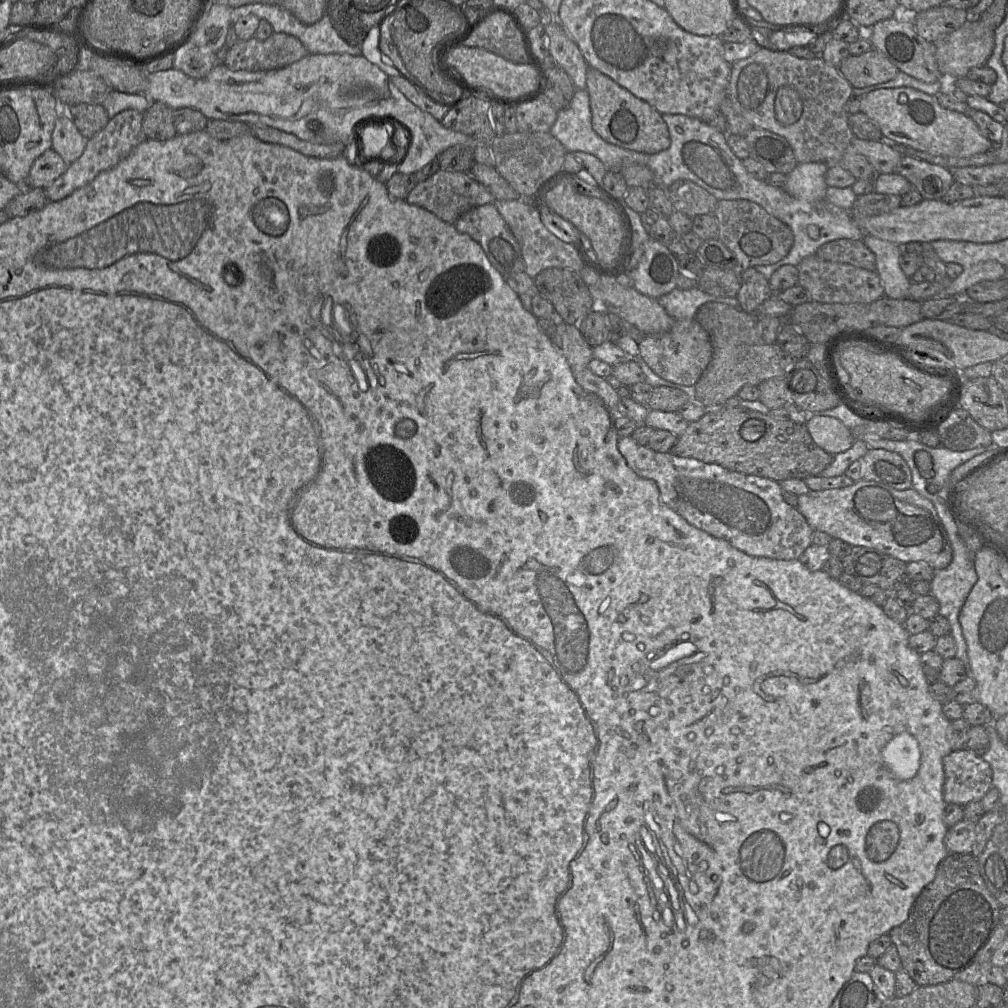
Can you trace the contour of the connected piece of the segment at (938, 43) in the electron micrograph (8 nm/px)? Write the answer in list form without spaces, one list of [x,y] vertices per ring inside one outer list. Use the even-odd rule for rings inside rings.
[[[979,19],[966,20],[960,28],[939,37],[932,44],[940,73],[963,78],[971,68],[985,66],[995,46],[994,30]]]

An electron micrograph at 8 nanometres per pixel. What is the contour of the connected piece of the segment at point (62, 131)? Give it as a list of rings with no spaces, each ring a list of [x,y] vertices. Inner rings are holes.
[[[63,108],[52,133],[52,149],[69,165],[83,154],[88,140],[79,132],[66,108]]]

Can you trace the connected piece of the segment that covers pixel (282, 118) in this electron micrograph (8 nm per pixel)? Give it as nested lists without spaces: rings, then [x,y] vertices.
[[[309,54],[307,56],[305,56],[304,58],[302,58],[301,60],[289,65],[289,66],[286,66],[284,68],[280,68],[280,69],[276,69],[276,70],[269,70],[269,71],[246,71],[246,70],[237,70],[237,71],[233,71],[231,69],[229,69],[226,65],[224,65],[223,63],[218,63],[211,71],[208,75],[206,75],[205,77],[203,78],[192,78],[192,77],[189,77],[188,75],[186,75],[185,73],[183,73],[182,71],[180,70],[176,70],[175,68],[172,68],[172,69],[169,69],[169,70],[164,70],[164,71],[158,71],[158,72],[155,72],[155,73],[152,73],[152,74],[147,74],[147,79],[148,79],[148,87],[146,89],[146,91],[144,92],[144,94],[150,98],[151,100],[153,101],[157,101],[157,102],[161,102],[161,103],[164,103],[166,104],[168,107],[170,107],[171,109],[173,110],[177,110],[177,109],[180,109],[180,108],[193,108],[193,109],[196,109],[198,111],[200,111],[204,116],[206,116],[206,118],[208,120],[226,120],[226,121],[239,121],[239,122],[243,122],[243,123],[246,123],[246,124],[249,124],[249,125],[264,125],[264,126],[267,126],[267,127],[271,127],[271,128],[275,128],[275,129],[278,129],[278,130],[281,130],[283,132],[286,132],[286,133],[289,133],[289,134],[293,134],[295,135],[297,138],[301,139],[301,140],[304,140],[304,141],[308,141],[308,142],[312,142],[312,143],[318,143],[318,144],[332,144],[332,143],[336,143],[336,142],[342,142],[344,145],[347,146],[347,151],[348,151],[348,145],[352,142],[353,140],[353,135],[359,133],[361,131],[361,126],[362,126],[362,123],[365,119],[368,119],[368,118],[372,118],[374,117],[373,119],[373,123],[377,123],[377,120],[379,120],[380,118],[385,118],[384,120],[380,120],[377,124],[380,125],[380,124],[384,124],[384,123],[387,123],[388,126],[387,126],[387,132],[392,132],[392,128],[394,128],[395,130],[397,130],[397,126],[403,126],[406,130],[406,134],[409,138],[409,144],[408,144],[408,147],[407,147],[407,151],[406,151],[406,154],[403,158],[403,160],[401,160],[399,163],[398,163],[398,169],[397,169],[397,172],[399,173],[403,173],[403,174],[412,174],[412,173],[415,173],[417,172],[418,170],[420,170],[421,168],[423,168],[426,164],[430,163],[431,161],[437,159],[438,155],[441,154],[444,150],[452,147],[452,146],[455,146],[455,145],[464,145],[464,146],[468,146],[470,148],[476,148],[479,144],[489,144],[489,143],[486,143],[486,142],[483,142],[483,141],[479,141],[471,136],[468,136],[468,135],[465,135],[461,132],[456,132],[456,131],[453,131],[451,129],[447,129],[445,128],[440,121],[436,120],[431,114],[427,113],[427,112],[424,112],[422,111],[420,108],[418,108],[416,105],[414,105],[412,102],[410,102],[399,90],[398,88],[393,84],[391,78],[386,74],[384,73],[378,66],[370,63],[365,57],[363,57],[362,55],[361,56],[353,56],[353,55],[350,55],[350,54]]]

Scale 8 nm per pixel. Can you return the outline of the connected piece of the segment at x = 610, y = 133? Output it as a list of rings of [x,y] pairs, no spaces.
[[[594,68],[588,69],[586,90],[590,98],[592,127],[604,141],[644,154],[657,154],[669,148],[668,127],[662,114],[653,106]]]

